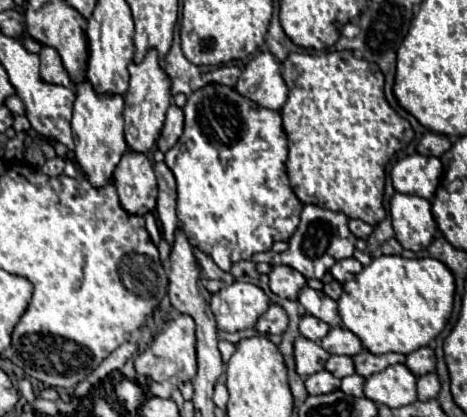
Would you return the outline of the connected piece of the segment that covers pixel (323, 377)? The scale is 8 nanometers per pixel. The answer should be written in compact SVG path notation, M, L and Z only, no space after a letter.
M320 371L320 373L314 373L306 379L306 389L310 395L330 393L330 391L340 389L340 379L334 377L330 371Z

